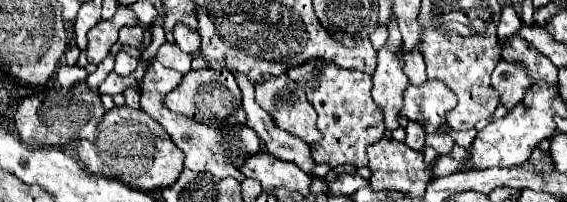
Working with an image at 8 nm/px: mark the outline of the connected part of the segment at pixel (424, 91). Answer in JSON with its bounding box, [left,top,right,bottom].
[400,79,458,133]

